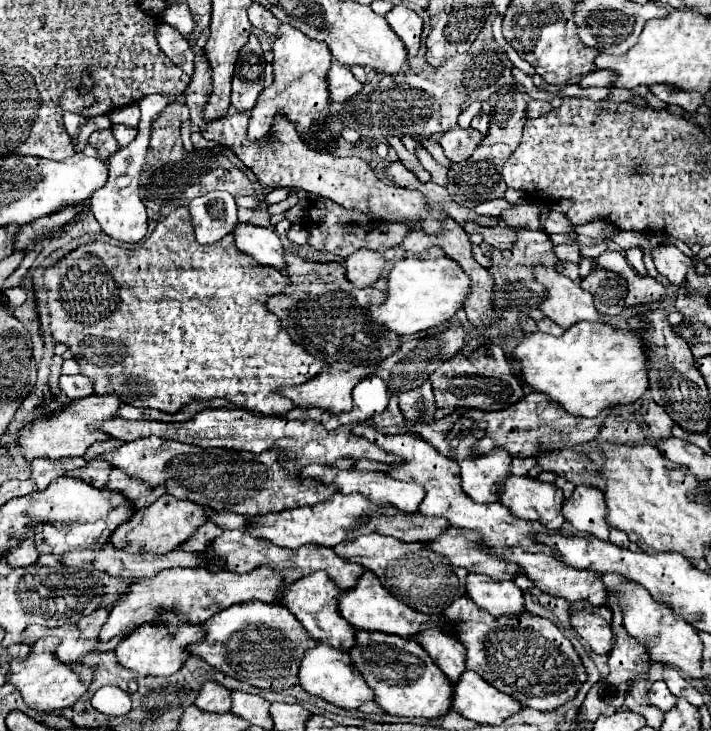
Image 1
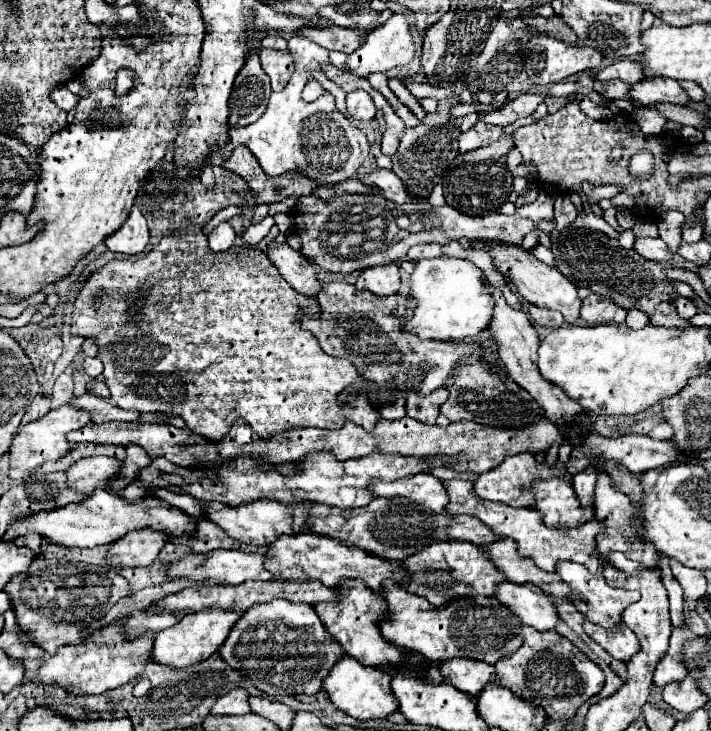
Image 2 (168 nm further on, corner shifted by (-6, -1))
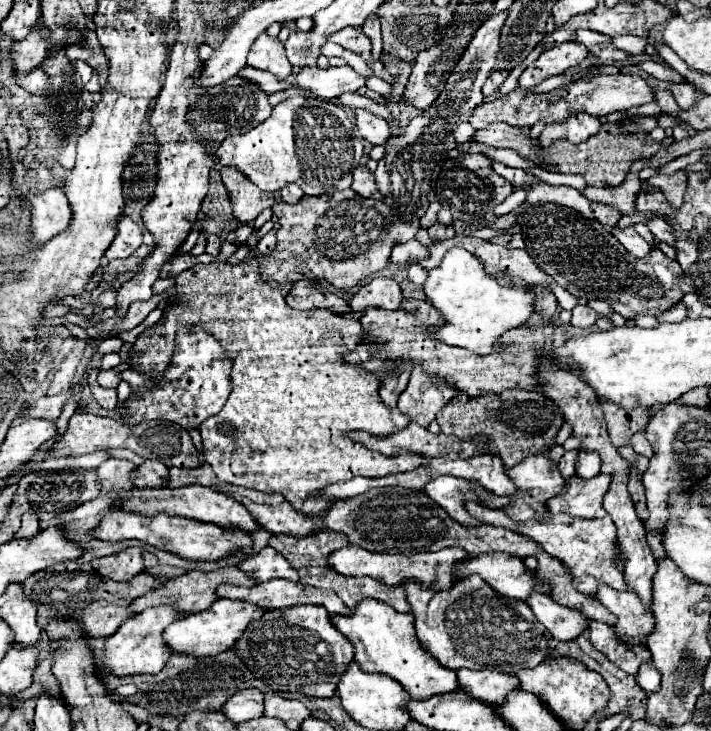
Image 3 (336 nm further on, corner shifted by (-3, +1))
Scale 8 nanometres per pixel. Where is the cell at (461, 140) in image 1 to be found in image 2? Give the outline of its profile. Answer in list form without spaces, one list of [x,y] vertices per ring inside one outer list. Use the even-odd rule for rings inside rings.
[[[477,121],[469,131],[459,135],[459,153],[463,155],[463,153],[475,151],[475,149],[479,149],[483,145],[489,145],[489,143],[497,141],[501,137],[501,133],[503,133],[501,127]]]

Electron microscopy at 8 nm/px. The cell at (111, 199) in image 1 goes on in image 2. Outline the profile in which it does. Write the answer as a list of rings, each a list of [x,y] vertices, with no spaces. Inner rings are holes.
[[[133,207],[127,221],[105,239],[107,249],[119,251],[125,255],[139,255],[149,243],[149,229],[147,219],[141,209]]]

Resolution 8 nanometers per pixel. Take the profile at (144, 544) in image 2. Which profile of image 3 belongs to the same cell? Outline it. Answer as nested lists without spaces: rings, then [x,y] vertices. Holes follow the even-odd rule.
[[[130,547],[116,555],[94,559],[92,565],[96,573],[112,581],[130,581],[134,575],[144,571],[144,559],[140,547]]]

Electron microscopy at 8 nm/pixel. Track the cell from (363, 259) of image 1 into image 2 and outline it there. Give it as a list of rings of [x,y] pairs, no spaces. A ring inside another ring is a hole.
[[[397,263],[367,267],[359,273],[357,289],[371,291],[373,295],[393,295],[399,291],[399,267]]]

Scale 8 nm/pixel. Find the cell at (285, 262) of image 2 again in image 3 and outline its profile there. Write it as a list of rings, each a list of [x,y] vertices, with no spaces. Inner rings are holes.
[[[300,281],[298,285],[292,285],[290,293],[286,295],[286,303],[298,311],[330,309],[336,315],[352,311],[345,300],[330,292],[324,292],[320,285],[310,285],[310,281]]]

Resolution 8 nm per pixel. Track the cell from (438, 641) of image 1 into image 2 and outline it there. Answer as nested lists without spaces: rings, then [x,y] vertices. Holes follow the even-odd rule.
[[[475,659],[441,661],[439,671],[445,683],[453,683],[453,687],[469,695],[477,695],[477,691],[481,691],[481,687],[493,679],[493,667],[485,661]]]

